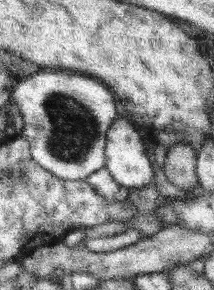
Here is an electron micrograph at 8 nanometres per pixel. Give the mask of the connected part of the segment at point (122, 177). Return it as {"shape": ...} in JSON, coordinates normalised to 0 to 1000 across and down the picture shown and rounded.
{"shape":[[[551,400],[519,424],[486,528],[486,576],[598,655],[668,648],[715,628],[715,576],[687,541],[664,476],[584,403]]]}

